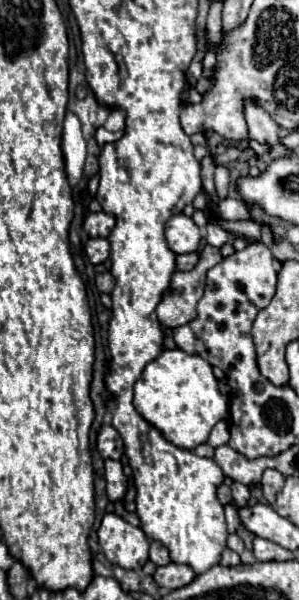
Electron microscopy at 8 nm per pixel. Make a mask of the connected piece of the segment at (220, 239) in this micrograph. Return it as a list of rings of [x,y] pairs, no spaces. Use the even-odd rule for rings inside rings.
[[[207,224],[207,242],[215,248],[221,248],[225,242],[227,242],[227,232],[219,226],[219,224]]]

